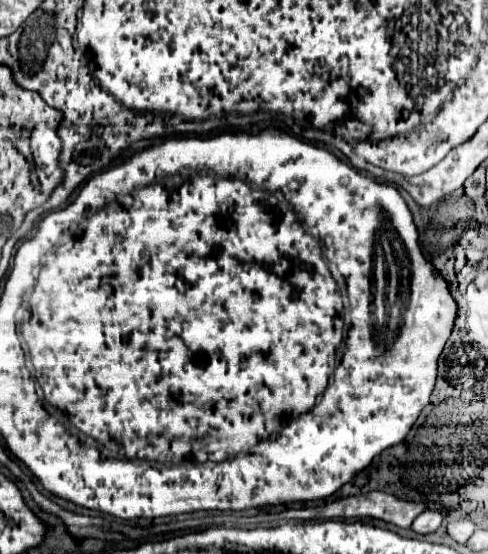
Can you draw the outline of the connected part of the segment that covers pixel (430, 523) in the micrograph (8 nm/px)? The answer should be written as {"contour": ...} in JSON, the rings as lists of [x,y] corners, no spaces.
{"contour":[[[425,510],[421,516],[417,516],[411,528],[419,534],[431,534],[441,526],[441,522],[443,522],[443,514],[439,510]]]}

